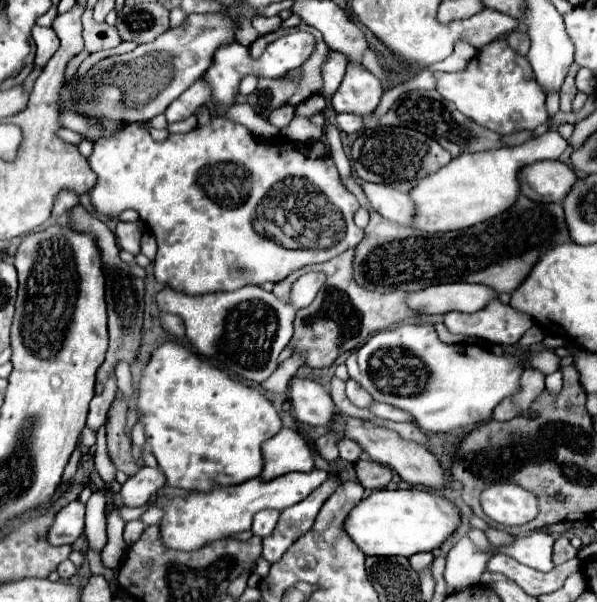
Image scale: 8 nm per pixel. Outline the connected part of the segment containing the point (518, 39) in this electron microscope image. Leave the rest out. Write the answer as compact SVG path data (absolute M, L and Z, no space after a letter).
M512 31L508 35L508 43L512 45L512 49L516 49L520 55L526 55L530 49L530 37L526 31Z

